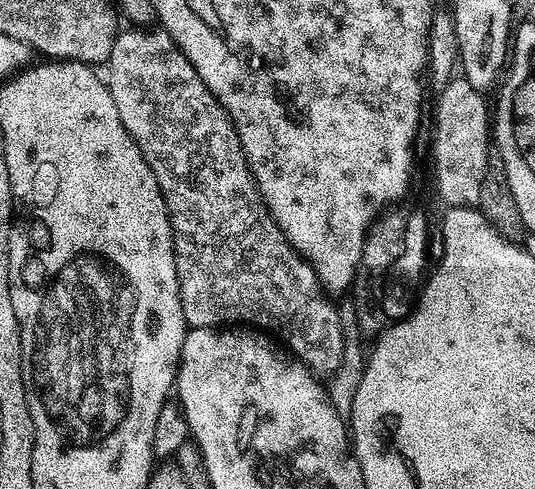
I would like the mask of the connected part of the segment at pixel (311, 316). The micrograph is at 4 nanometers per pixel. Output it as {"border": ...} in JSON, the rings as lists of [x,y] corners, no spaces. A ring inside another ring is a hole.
{"border":[[[136,25],[132,31],[121,30],[114,41],[114,49],[110,49],[110,57],[106,64],[106,82],[110,89],[110,97],[114,97],[114,105],[118,105],[118,117],[122,117],[122,123],[140,149],[142,155],[146,157],[146,163],[150,169],[154,169],[154,177],[158,177],[158,185],[162,189],[162,197],[166,201],[168,216],[172,222],[172,240],[176,250],[176,272],[178,273],[178,285],[180,286],[180,300],[182,301],[182,313],[184,314],[185,324],[189,328],[194,327],[215,327],[223,328],[225,325],[251,325],[265,333],[277,335],[275,338],[295,358],[299,359],[313,375],[323,377],[332,375],[344,363],[344,323],[340,320],[340,311],[331,303],[329,292],[312,264],[299,251],[292,247],[291,241],[284,235],[279,224],[274,221],[274,217],[268,212],[268,206],[260,195],[260,189],[256,184],[256,178],[248,168],[248,157],[244,153],[244,146],[240,143],[240,138],[236,132],[236,126],[228,111],[206,89],[202,77],[194,69],[179,45],[159,26]]]}

